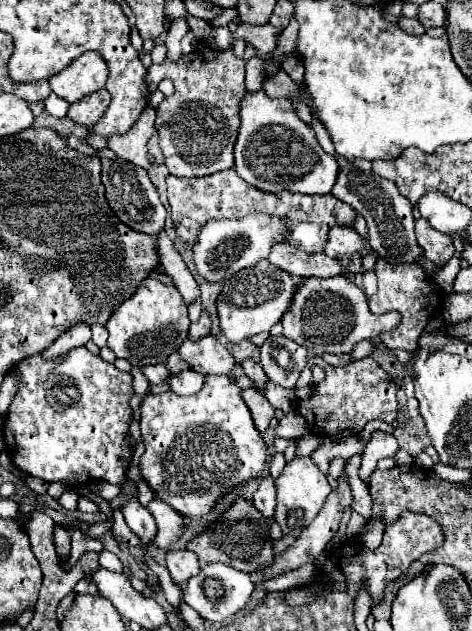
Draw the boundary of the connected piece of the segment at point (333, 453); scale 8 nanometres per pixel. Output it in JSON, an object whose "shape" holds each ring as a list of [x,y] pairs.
{"shape":[[[352,435],[352,437],[346,437],[344,441],[332,441],[328,439],[324,443],[322,449],[314,451],[310,457],[318,463],[318,467],[324,471],[324,475],[328,475],[328,461],[334,459],[334,457],[344,457],[344,459],[350,459],[354,455],[362,455],[362,451],[366,449],[366,443],[364,439],[360,439],[358,435]]]}

